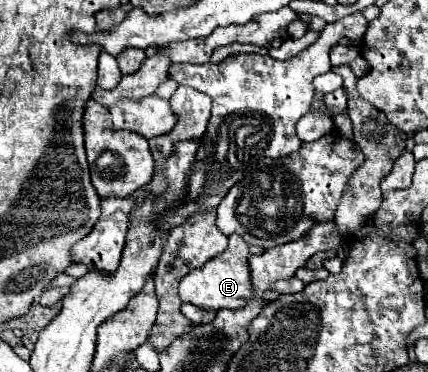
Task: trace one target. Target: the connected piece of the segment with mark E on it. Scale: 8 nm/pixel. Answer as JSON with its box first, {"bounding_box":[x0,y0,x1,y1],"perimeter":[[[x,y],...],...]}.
{"bounding_box":[178,234,252,310],"perimeter":[[[230,234],[230,244],[228,244],[226,252],[222,252],[220,256],[206,262],[206,266],[192,270],[190,274],[186,274],[182,278],[180,290],[178,290],[180,300],[194,304],[198,308],[206,308],[206,310],[222,310],[222,308],[238,310],[238,308],[246,306],[246,302],[250,300],[250,294],[252,294],[250,268],[248,268],[250,254],[252,254],[252,246],[242,242],[240,234]]]}

